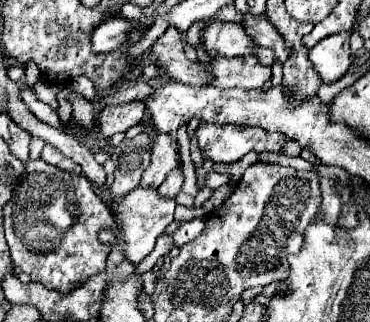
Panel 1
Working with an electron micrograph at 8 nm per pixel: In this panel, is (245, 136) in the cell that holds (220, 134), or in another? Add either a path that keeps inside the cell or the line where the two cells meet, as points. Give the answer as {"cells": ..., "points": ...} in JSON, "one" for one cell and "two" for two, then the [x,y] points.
{"cells":"one","points":[[232,138]]}

